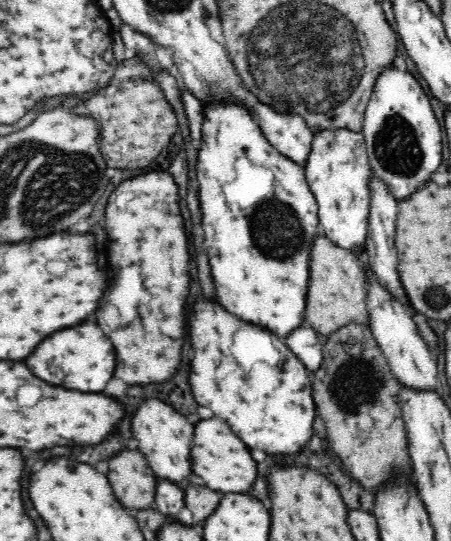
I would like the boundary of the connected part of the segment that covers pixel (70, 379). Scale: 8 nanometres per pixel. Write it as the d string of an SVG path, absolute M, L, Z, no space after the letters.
M89 322L83 326L55 332L51 334L51 338L45 338L27 358L27 366L33 374L37 374L37 378L49 384L59 384L67 390L103 392L115 372L115 348L111 346L103 330L95 322Z

